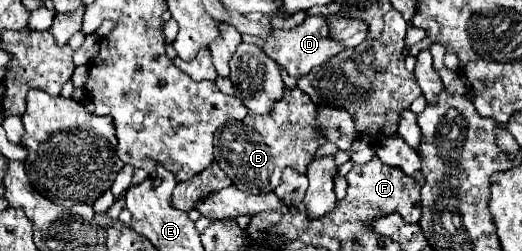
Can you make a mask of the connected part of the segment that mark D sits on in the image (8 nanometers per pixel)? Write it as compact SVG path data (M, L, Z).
M307 16L303 20L303 24L297 24L291 30L271 30L271 38L267 38L263 52L271 60L275 60L279 66L283 66L289 72L289 76L297 78L297 76L309 74L311 68L315 68L315 66L323 66L333 56L343 52L343 48L345 46L339 40L333 40L327 20L323 16Z

